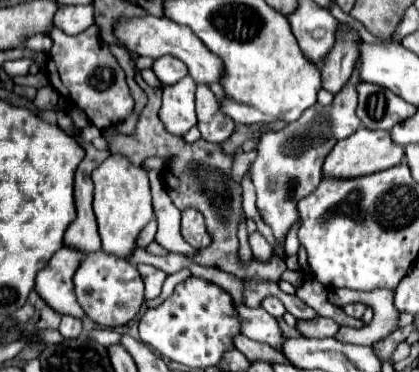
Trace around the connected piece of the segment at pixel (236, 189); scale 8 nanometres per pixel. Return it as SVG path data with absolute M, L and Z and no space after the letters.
M135 70L135 82L147 92L149 102L143 108L133 134L125 136L125 134L105 132L105 140L109 142L109 150L125 154L127 158L157 156L157 158L169 160L167 168L161 172L169 198L173 200L173 204L179 210L185 210L185 208L199 210L205 216L205 226L207 226L207 232L211 234L211 244L207 248L197 250L193 256L189 256L191 262L201 264L201 266L217 266L225 272L231 272L231 274L239 276L241 280L247 278L247 280L279 282L281 274L285 272L287 266L274 253L273 258L269 260L269 264L259 264L259 262L253 260L249 266L241 266L237 262L237 248L239 248L237 228L239 228L241 218L243 218L243 188L237 180L233 180L233 158L235 156L233 154L223 154L221 144L213 144L213 142L207 142L203 138L189 144L181 136L169 134L163 126L161 118L159 118L161 90L147 86L145 80L141 78L139 70Z

